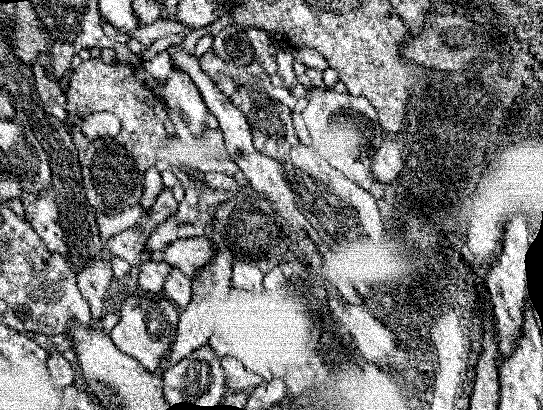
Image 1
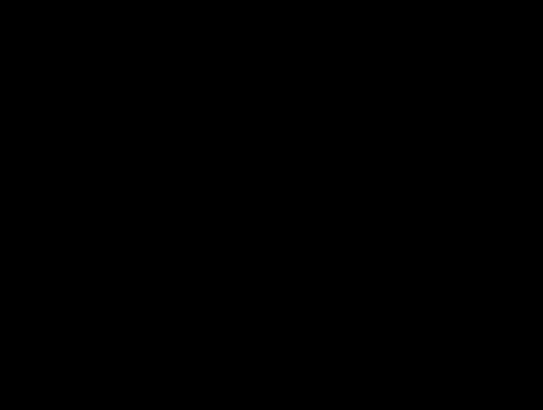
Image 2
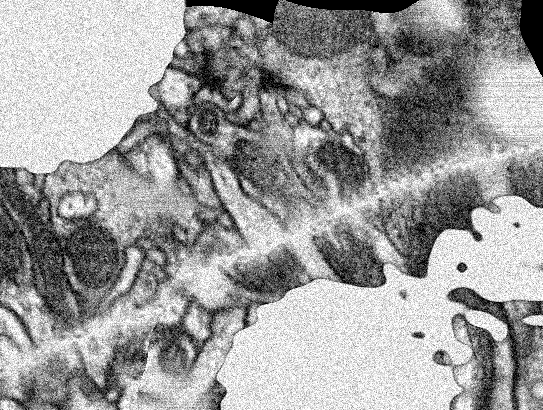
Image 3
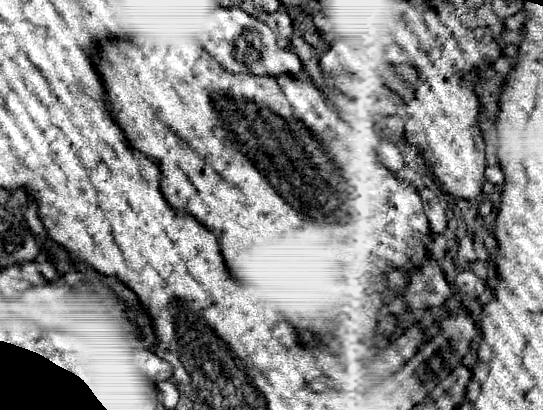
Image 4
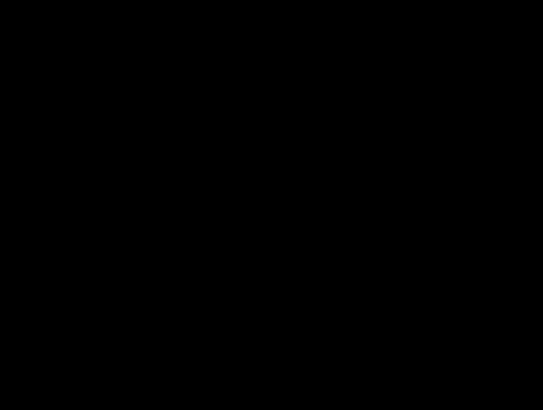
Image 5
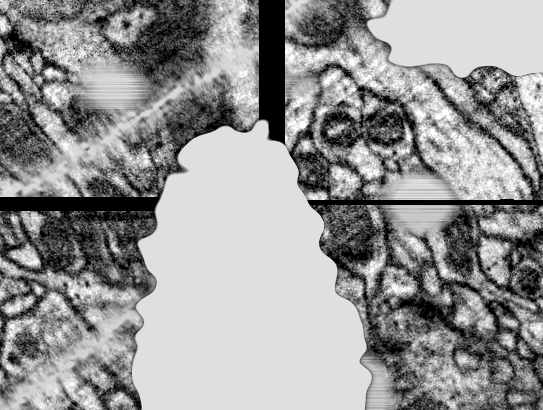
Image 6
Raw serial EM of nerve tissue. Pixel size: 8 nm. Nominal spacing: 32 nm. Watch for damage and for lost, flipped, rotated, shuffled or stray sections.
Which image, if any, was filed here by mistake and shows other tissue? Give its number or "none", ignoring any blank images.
4

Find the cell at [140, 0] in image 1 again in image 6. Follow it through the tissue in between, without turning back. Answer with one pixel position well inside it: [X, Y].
[431, 284]

